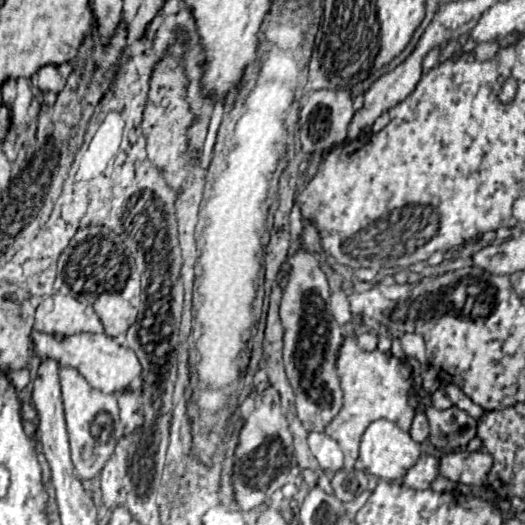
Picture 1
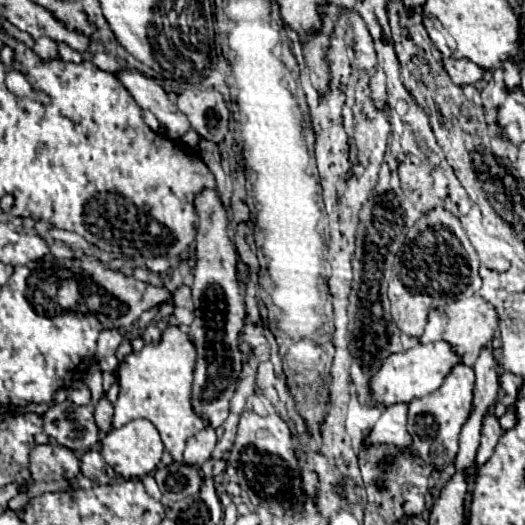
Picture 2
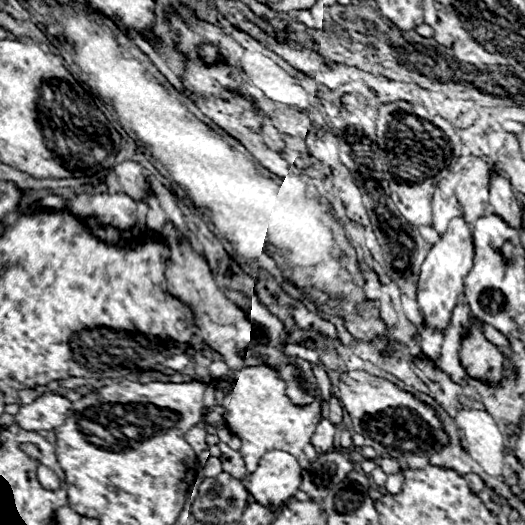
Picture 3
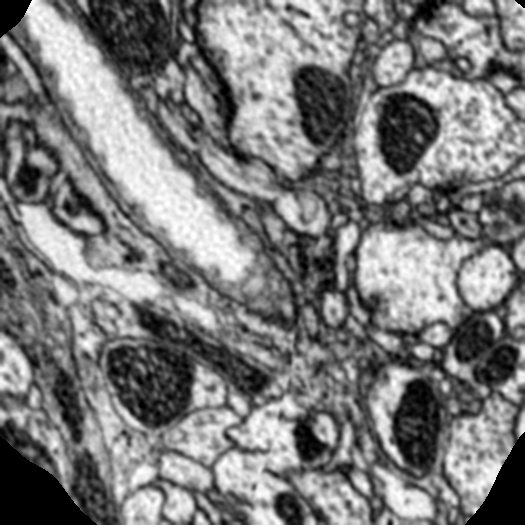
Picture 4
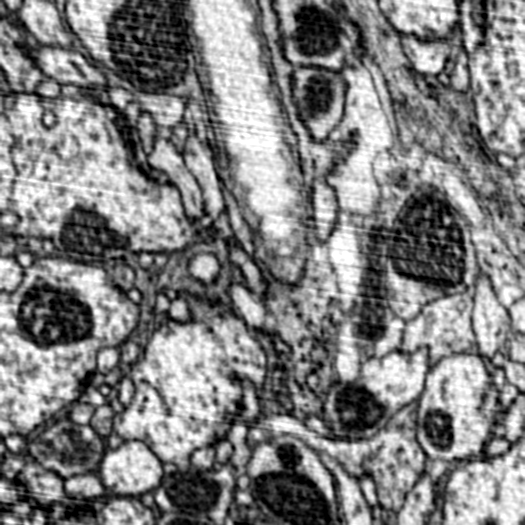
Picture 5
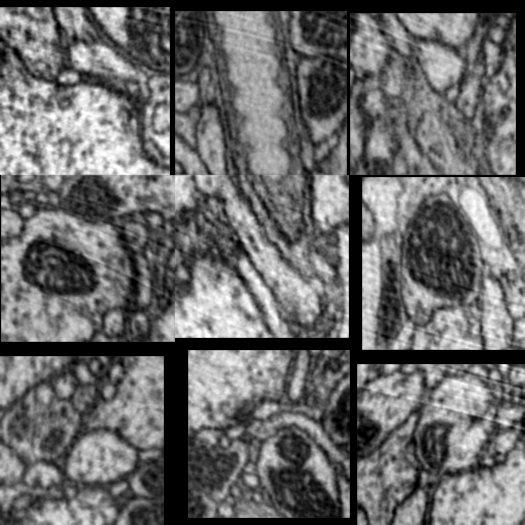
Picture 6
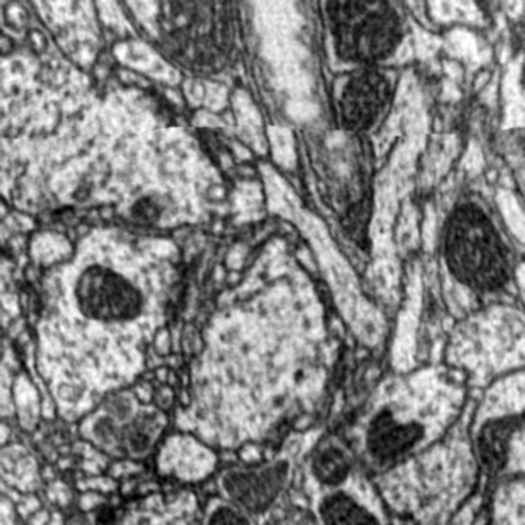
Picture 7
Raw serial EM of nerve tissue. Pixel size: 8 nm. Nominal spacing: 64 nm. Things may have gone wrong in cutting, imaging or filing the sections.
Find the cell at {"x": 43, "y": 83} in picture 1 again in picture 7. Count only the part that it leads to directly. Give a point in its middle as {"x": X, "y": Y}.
{"x": 379, "y": 33}

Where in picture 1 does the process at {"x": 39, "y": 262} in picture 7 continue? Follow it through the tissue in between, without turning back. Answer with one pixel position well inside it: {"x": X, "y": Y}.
{"x": 513, "y": 256}

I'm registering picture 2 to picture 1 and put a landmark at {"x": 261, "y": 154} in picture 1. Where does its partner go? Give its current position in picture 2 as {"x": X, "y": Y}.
{"x": 267, "y": 153}

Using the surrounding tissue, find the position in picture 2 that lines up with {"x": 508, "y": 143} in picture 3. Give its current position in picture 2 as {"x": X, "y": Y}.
{"x": 520, "y": 310}

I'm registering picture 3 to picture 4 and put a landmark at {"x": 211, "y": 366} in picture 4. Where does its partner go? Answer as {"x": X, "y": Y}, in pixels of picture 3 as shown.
{"x": 393, "y": 199}

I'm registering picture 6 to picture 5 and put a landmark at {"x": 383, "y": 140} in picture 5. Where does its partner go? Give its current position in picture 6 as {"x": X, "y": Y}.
{"x": 383, "y": 149}

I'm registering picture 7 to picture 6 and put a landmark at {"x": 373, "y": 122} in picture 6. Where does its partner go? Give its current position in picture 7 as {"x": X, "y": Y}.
{"x": 412, "y": 123}

